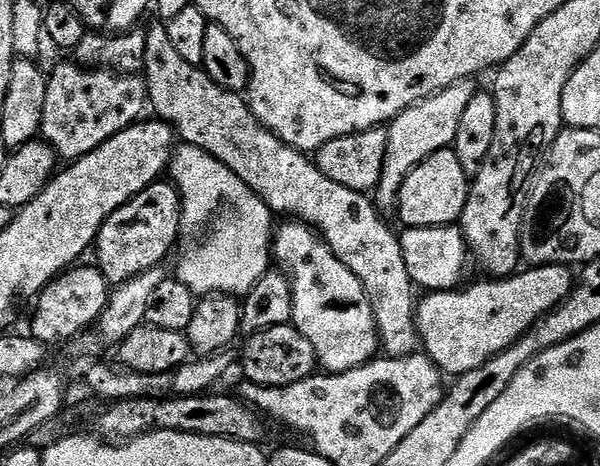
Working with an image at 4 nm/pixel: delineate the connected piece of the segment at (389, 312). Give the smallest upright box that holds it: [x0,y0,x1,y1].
[141,20,417,358]

